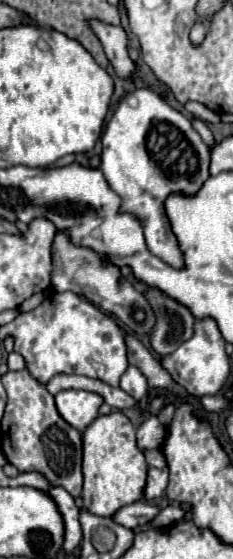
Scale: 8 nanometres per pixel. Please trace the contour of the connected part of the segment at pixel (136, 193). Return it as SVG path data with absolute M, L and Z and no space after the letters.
M136 88L126 94L110 116L102 134L100 170L112 190L122 198L122 210L146 220L144 236L148 250L174 268L182 268L182 252L164 214L164 200L170 192L194 194L210 176L210 148L192 128L190 120L168 106L154 90Z

